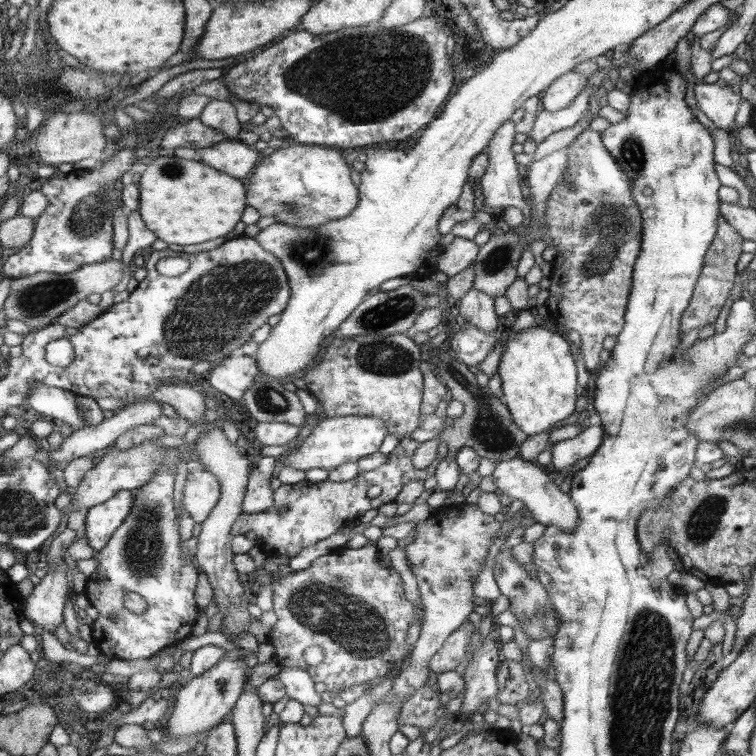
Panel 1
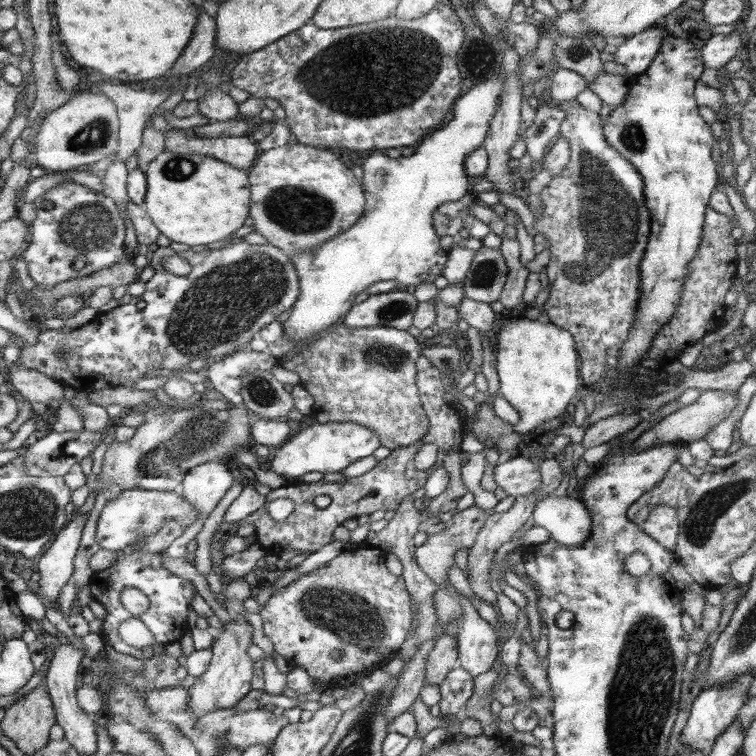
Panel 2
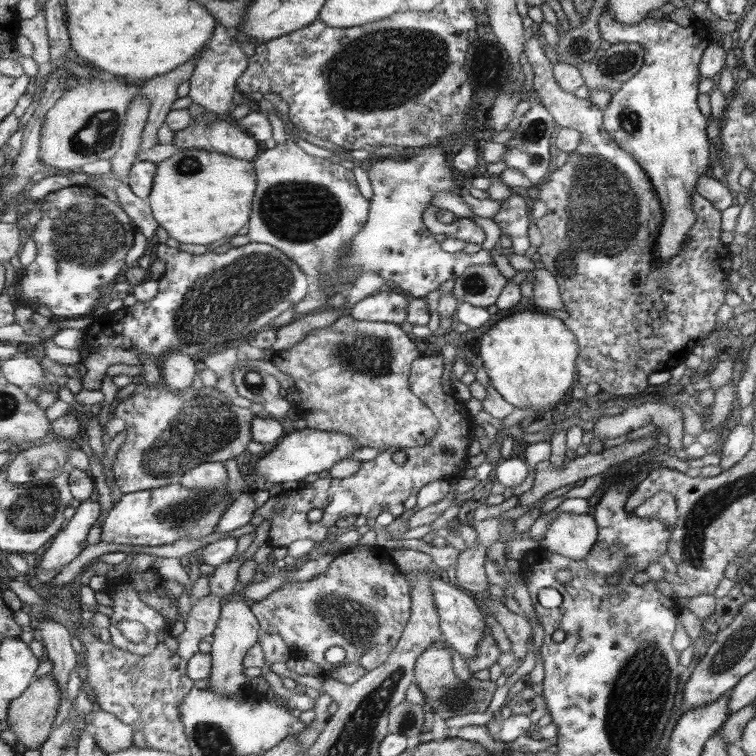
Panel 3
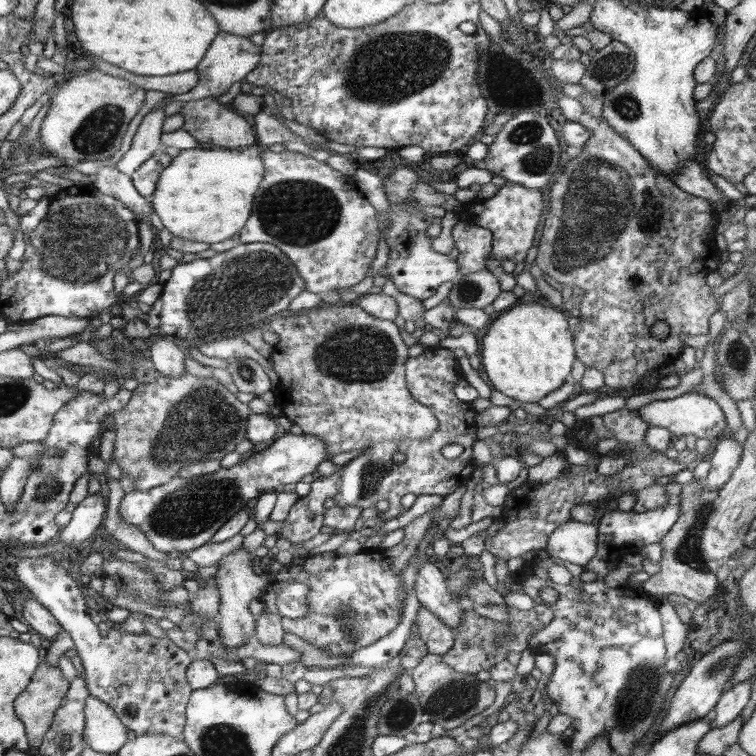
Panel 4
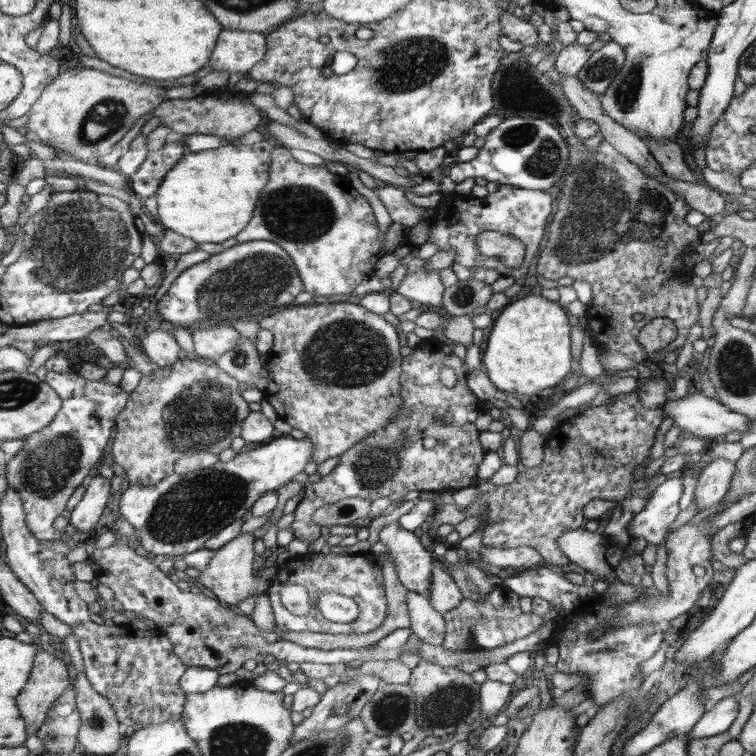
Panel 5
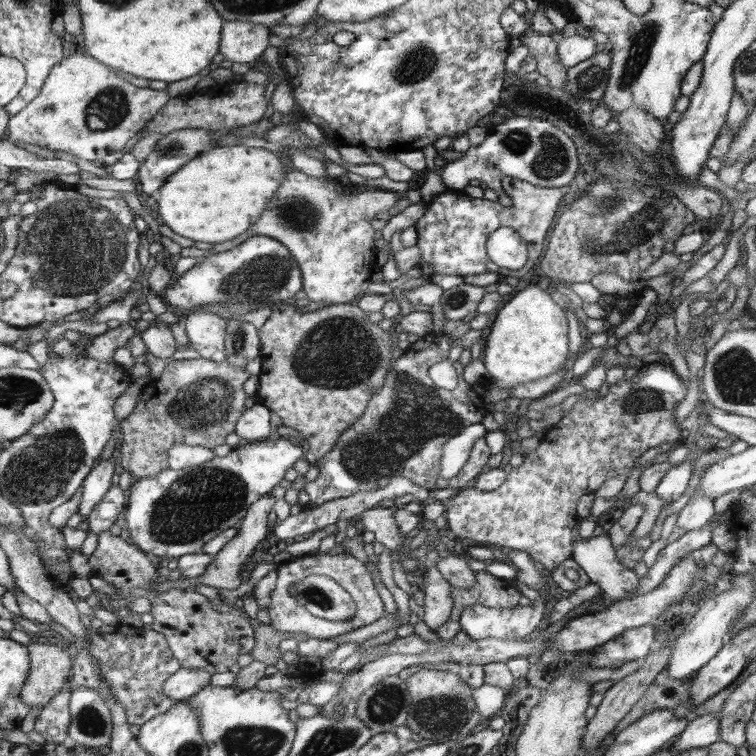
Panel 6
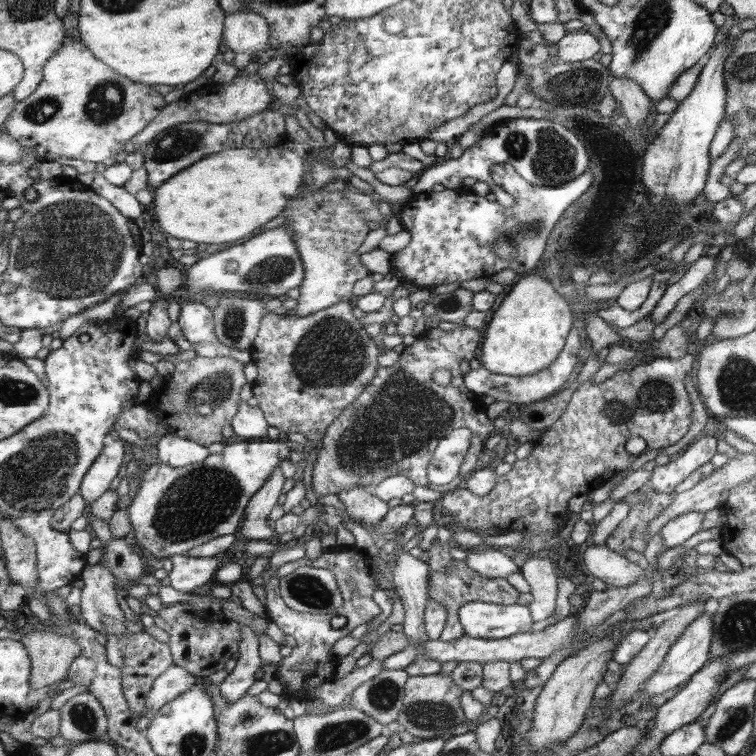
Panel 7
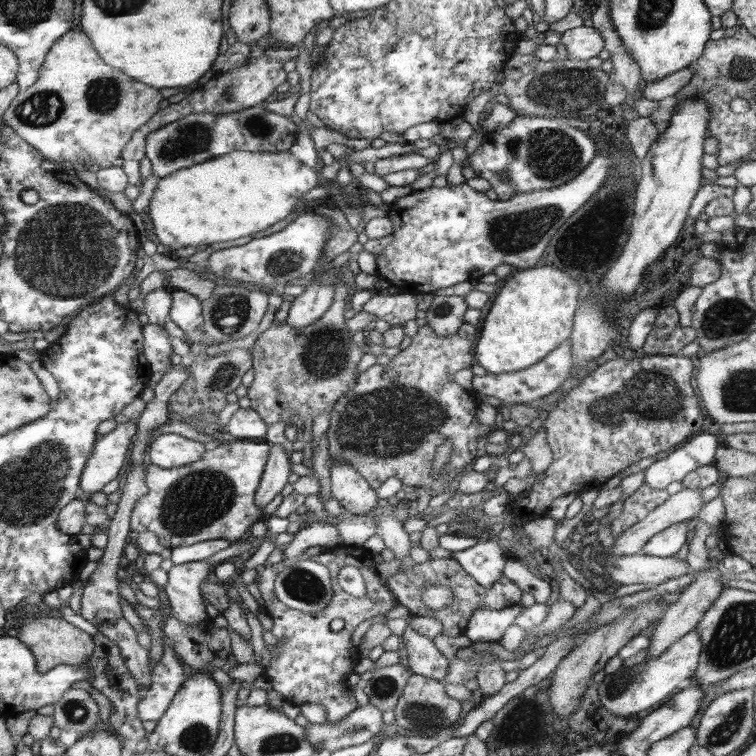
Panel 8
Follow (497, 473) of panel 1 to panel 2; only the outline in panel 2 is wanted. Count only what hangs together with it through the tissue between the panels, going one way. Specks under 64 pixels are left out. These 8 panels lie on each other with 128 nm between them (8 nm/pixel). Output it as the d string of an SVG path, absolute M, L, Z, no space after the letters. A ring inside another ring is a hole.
M514 455L508 462L495 466L494 482L508 496L527 496L540 485L538 466L528 458ZM570 496L543 497L533 510L534 524L546 528L549 538L558 545L572 549L581 546L592 534L592 517L588 509Z

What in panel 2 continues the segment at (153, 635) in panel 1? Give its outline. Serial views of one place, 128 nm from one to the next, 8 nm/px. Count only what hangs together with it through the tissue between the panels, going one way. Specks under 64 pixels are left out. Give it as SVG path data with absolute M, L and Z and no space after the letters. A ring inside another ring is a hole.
M134 542L128 544L128 549L118 551L118 559L112 567L98 571L95 577L89 582L93 588L91 589L92 598L106 609L106 615L103 619L103 626L100 632L104 644L110 644L114 650L129 654L134 658L149 659L154 656L153 646L144 648L134 648L127 642L124 642L118 634L118 625L132 618L132 614L124 608L120 596L124 588L138 588L140 592L144 592L150 601L150 608L144 614L137 616L154 635L156 644L166 646L171 642L182 640L182 636L186 636L186 632L192 632L190 624L188 624L187 616L190 616L190 608L194 608L194 595L198 593L195 585L188 579L178 576L178 572L170 572L170 568L166 568L166 564L162 564L162 556L165 552L159 554L145 554L140 552L143 542Z

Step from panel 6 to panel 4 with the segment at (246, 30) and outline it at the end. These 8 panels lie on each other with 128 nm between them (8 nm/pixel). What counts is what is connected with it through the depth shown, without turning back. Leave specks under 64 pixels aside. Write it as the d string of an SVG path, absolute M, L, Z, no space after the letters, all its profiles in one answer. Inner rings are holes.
M220 32L209 50L206 51L205 58L201 60L195 69L200 81L190 92L176 94L167 98L166 102L186 102L200 100L203 98L218 98L224 94L234 83L243 81L250 72L261 63L261 47L254 45L247 36L236 36L234 33Z

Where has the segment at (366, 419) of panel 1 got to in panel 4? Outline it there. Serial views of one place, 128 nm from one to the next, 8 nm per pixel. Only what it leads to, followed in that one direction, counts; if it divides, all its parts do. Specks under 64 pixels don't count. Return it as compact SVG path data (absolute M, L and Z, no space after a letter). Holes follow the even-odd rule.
M286 433L262 452L252 454L248 460L241 460L232 468L220 468L216 472L198 476L191 480L175 477L170 483L148 491L126 493L119 507L120 515L126 523L140 527L148 537L152 547L173 556L178 552L194 551L209 543L222 526L252 498L273 491L278 486L301 482L324 460L330 460L325 445L316 436Z

